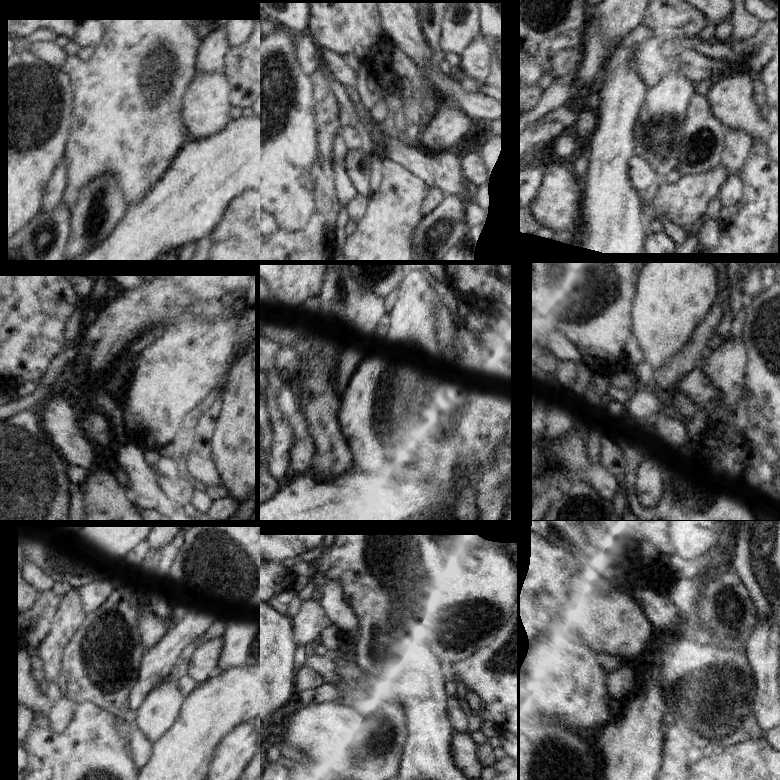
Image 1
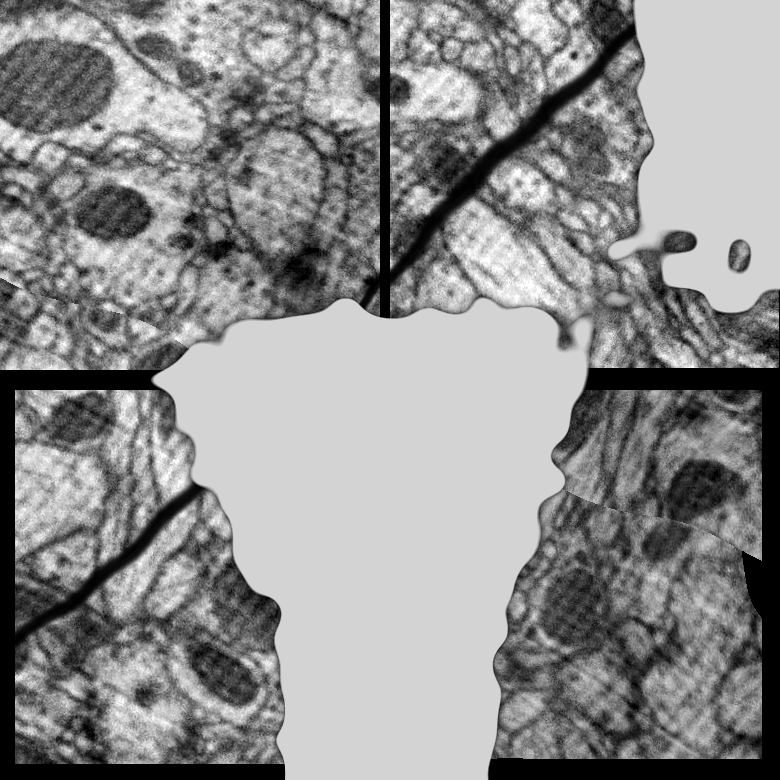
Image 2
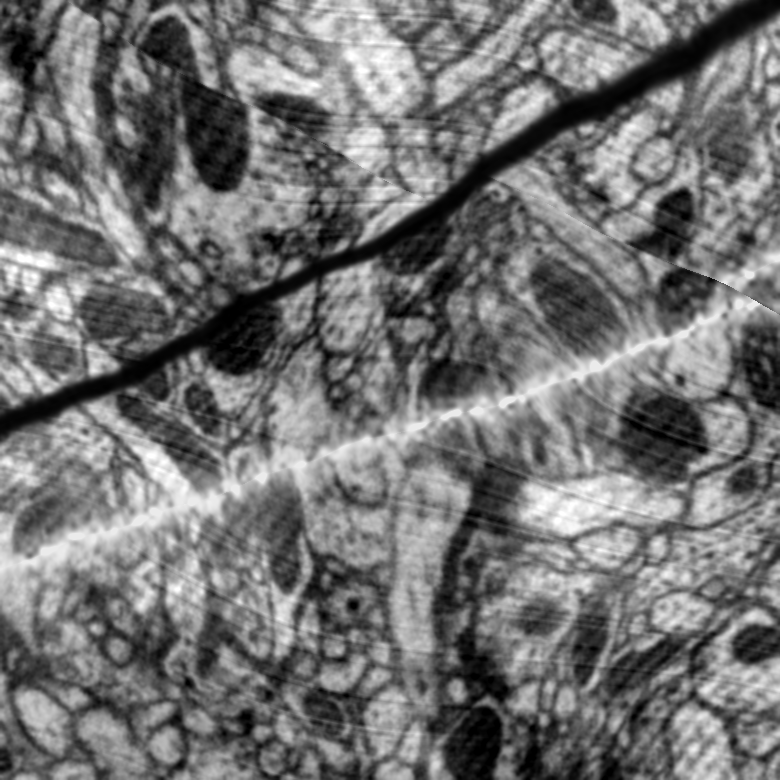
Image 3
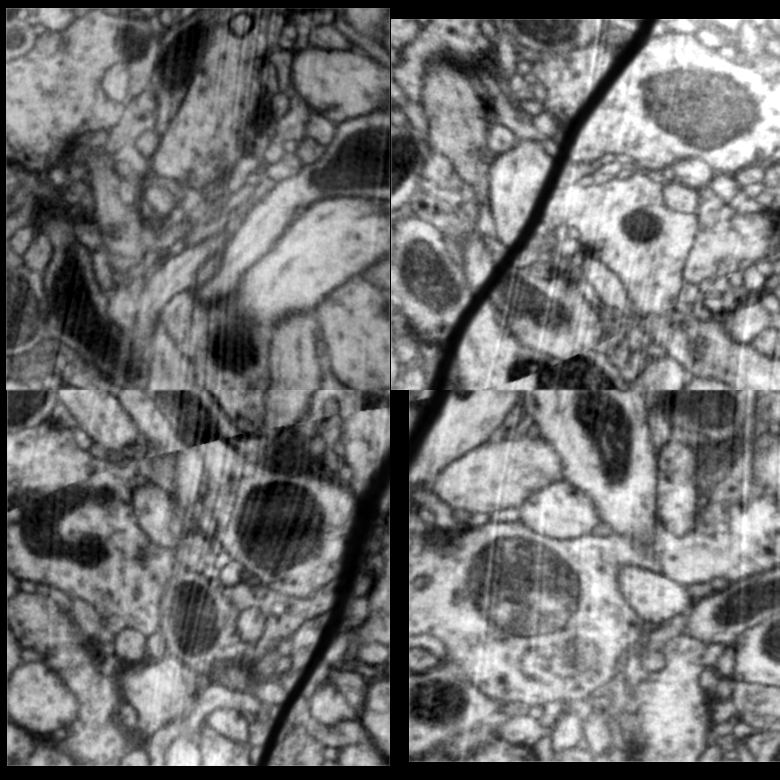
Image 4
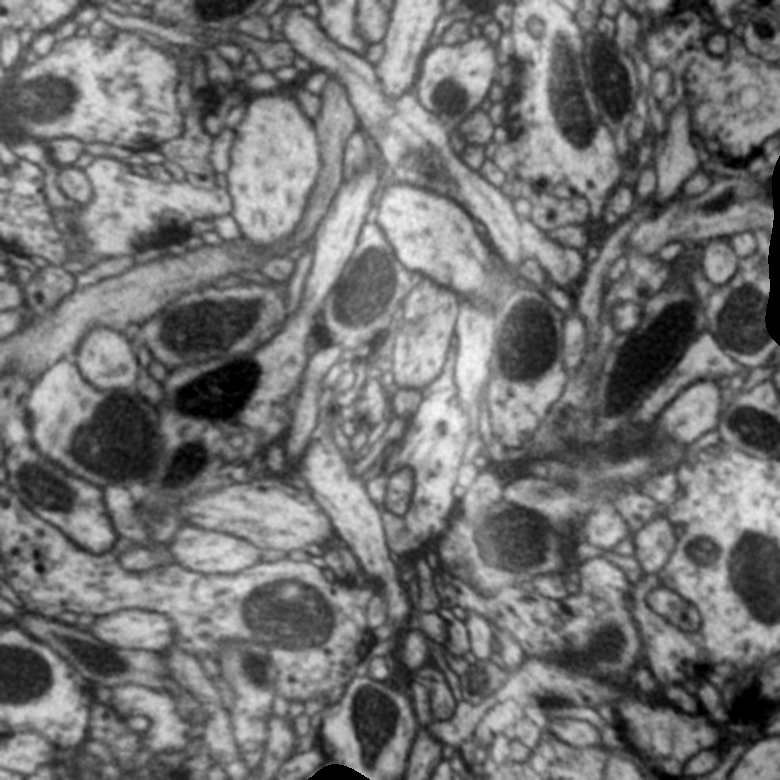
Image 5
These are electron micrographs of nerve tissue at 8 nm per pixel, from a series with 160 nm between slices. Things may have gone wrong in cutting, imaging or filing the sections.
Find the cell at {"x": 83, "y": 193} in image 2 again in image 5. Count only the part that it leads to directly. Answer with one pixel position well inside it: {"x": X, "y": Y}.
{"x": 136, "y": 209}

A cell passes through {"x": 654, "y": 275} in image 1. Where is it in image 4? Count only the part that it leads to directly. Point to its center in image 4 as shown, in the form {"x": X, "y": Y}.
{"x": 364, "y": 351}

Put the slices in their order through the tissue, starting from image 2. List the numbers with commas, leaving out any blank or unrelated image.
2, 4, 5, 3, 1

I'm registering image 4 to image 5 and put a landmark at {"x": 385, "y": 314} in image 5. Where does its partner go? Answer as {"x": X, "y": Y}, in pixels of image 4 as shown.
{"x": 413, "y": 316}

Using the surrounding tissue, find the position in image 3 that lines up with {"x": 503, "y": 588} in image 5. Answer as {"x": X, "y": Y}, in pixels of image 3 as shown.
{"x": 260, "y": 583}

